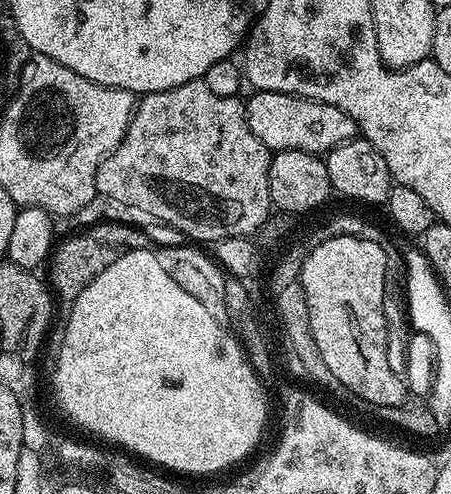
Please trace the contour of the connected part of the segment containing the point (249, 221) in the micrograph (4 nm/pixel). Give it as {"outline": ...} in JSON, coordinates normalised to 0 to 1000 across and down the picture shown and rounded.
{"outline":[[[432,160],[419,168],[395,172],[386,180],[366,184],[330,184],[304,206],[302,221],[293,229],[293,243],[275,271],[275,283],[257,296],[255,306],[224,328],[213,352],[213,383],[224,397],[251,403],[257,411],[277,411],[284,419],[304,419],[364,451],[375,451],[408,476],[419,476],[437,494],[461,492],[475,496],[486,484],[501,480],[559,480],[565,468],[594,443],[594,433],[605,433],[603,401],[599,399],[599,326],[603,314],[594,298],[554,269],[554,253],[545,245],[541,209],[525,196],[481,196],[466,180],[457,180],[450,160]]]}

